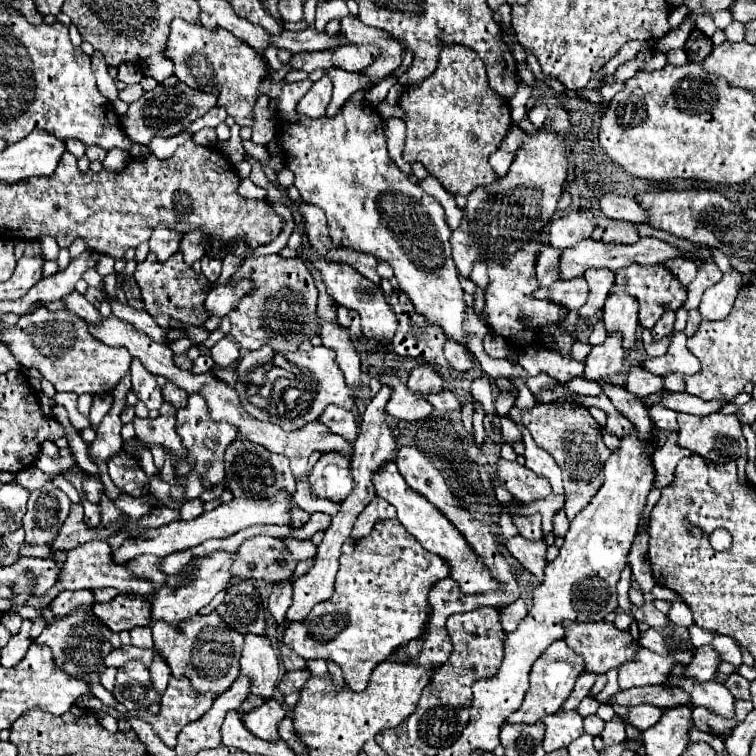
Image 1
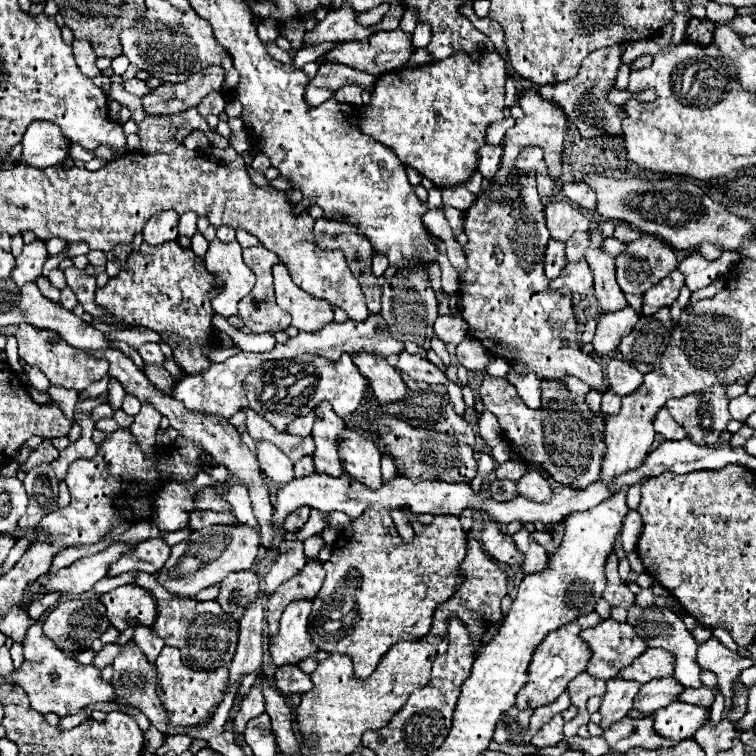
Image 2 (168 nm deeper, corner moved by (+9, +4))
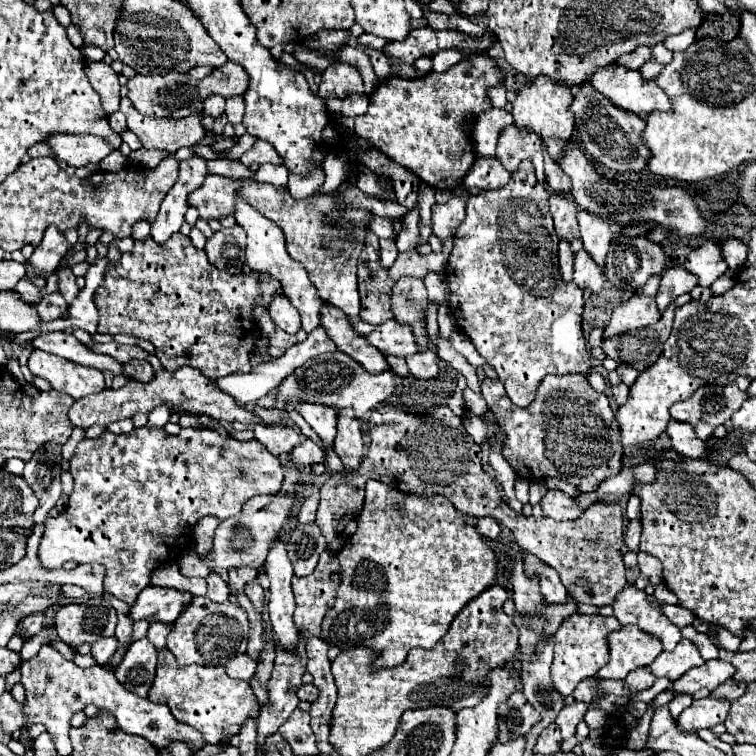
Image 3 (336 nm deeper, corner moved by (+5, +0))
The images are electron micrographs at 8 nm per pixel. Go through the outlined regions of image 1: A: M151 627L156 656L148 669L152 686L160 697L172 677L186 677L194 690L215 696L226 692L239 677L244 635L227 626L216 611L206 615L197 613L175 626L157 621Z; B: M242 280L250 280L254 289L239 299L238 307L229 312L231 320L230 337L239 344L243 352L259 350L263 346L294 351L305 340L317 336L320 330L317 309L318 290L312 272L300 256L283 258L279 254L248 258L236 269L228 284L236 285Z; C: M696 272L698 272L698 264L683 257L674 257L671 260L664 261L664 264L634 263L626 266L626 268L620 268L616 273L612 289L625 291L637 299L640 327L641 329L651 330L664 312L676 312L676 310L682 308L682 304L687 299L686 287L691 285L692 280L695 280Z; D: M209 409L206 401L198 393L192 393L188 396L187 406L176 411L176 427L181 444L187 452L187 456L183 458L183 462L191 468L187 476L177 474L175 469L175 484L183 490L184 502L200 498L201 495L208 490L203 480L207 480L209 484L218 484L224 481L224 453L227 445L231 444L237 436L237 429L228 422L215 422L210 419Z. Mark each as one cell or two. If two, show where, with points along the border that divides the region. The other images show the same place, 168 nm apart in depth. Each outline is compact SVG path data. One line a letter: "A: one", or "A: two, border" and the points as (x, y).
A: two, border (156, 655), (158, 654), (167, 664), (172, 676)
B: one
C: two, border (663, 264), (674, 275), (685, 287)
D: one

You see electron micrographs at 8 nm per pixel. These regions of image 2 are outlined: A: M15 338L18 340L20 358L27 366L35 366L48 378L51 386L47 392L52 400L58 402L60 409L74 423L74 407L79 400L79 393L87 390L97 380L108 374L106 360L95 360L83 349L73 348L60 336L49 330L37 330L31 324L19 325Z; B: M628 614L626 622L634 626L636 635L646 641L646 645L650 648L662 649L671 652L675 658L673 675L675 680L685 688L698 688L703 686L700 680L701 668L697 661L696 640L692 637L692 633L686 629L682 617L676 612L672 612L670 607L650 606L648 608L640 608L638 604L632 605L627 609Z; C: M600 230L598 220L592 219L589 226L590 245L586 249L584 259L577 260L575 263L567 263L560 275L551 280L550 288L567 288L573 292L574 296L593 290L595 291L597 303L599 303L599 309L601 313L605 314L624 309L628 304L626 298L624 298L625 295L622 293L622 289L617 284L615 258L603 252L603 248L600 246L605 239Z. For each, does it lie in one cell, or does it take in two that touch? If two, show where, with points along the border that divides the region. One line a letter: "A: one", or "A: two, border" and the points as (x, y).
A: two, border (51, 385), (59, 385), (68, 389), (75, 389), (79, 392)
B: one
C: two, border (585, 258), (592, 275), (592, 289)

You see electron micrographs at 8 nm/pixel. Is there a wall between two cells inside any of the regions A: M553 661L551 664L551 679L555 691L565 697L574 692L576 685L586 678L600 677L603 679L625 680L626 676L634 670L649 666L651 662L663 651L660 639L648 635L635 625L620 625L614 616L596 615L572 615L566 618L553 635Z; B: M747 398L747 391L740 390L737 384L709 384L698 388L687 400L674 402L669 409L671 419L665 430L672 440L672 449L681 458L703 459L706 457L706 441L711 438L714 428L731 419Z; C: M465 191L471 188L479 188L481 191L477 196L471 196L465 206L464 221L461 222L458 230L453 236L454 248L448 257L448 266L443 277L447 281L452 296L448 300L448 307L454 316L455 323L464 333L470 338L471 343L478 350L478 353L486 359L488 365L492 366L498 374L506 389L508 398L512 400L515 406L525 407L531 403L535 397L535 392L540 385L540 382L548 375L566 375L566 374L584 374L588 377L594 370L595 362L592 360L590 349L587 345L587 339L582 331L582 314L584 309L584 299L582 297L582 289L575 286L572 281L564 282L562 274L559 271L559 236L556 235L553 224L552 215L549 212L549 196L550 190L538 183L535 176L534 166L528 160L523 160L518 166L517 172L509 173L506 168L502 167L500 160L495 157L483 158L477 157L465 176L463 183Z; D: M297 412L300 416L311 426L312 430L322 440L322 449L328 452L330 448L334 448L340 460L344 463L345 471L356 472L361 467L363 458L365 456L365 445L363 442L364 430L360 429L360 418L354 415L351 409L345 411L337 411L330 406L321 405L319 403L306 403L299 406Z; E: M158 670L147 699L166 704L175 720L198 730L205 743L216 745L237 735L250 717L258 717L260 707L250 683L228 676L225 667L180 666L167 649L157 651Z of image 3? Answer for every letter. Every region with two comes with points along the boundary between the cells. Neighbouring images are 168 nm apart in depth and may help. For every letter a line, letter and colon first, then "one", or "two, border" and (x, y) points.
A: two, border (621, 626), (614, 629), (607, 636), (608, 658), (596, 675)
B: two, border (671, 419), (686, 421), (693, 428), (694, 434), (705, 441)
C: two, border (511, 173), (507, 182), (501, 187), (481, 191)
D: two, border (337, 411), (336, 429), (333, 447)
E: one

